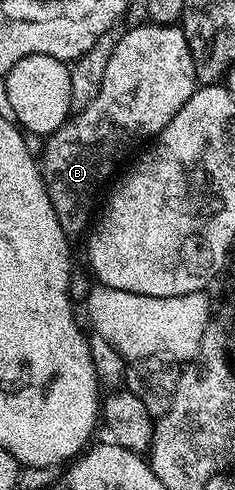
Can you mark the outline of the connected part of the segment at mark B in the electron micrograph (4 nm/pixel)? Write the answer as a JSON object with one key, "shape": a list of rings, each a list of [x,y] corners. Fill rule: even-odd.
{"shape":[[[144,23],[118,35],[95,102],[82,112],[70,115],[44,141],[39,157],[41,177],[59,218],[59,226],[63,226],[70,238],[77,238],[81,231],[84,233],[90,227],[95,216],[93,199],[104,186],[105,179],[116,170],[117,163],[136,144],[158,136],[199,87],[184,31],[177,26]]]}

